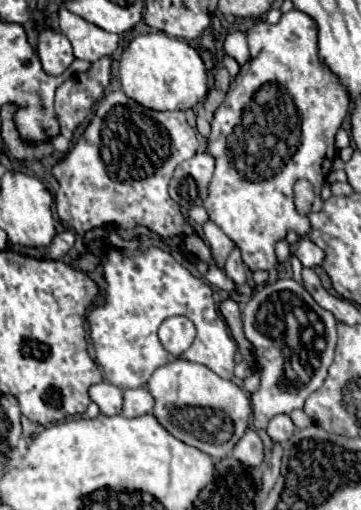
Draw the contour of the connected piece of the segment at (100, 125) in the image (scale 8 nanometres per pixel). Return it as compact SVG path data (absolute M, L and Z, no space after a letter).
M112 91L98 101L94 117L86 125L84 133L74 141L70 151L52 165L52 175L60 183L60 191L56 193L56 213L80 235L92 227L112 221L126 229L144 225L162 237L190 235L192 229L184 223L178 203L174 203L168 195L168 183L174 167L190 159L196 149L196 131L186 123L182 111L152 111L126 97L122 91Z

